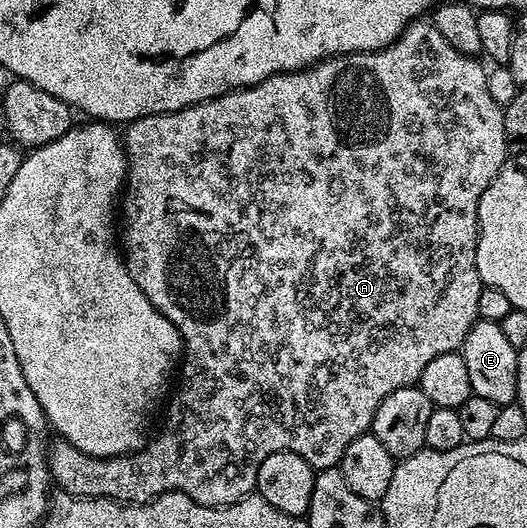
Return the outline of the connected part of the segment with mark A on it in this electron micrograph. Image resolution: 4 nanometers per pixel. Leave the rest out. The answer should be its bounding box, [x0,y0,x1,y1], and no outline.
[46,18,510,508]

